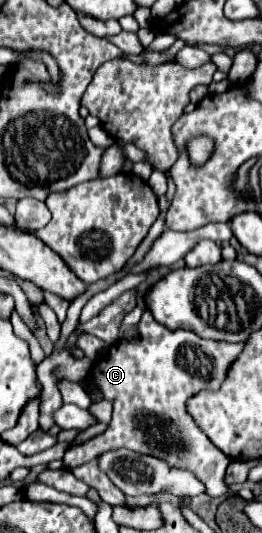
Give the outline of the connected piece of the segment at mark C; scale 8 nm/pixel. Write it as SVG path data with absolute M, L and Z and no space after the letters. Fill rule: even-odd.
M144 310L138 322L138 338L122 338L114 342L108 348L108 354L98 358L90 370L94 388L98 388L98 392L102 392L102 400L112 402L114 408L108 428L88 438L82 446L68 450L63 458L67 468L44 470L38 474L36 482L64 492L64 484L72 484L72 472L68 468L84 464L96 458L98 452L110 448L130 448L134 452L164 458L164 462L168 462L170 466L180 466L180 470L192 470L192 474L196 474L196 478L204 482L208 496L226 494L228 486L224 484L224 472L230 464L230 458L222 450L218 450L196 426L196 420L186 410L186 402L188 398L192 398L192 394L200 394L202 390L216 392L226 378L228 366L232 366L232 362L242 354L242 348L244 342L216 342L204 340L188 330L168 330L152 318L150 311ZM190 348L200 360L202 356L206 358L208 370L188 370L184 356ZM164 426L168 426L168 432L180 440L180 448L168 444L168 432L164 430Z

